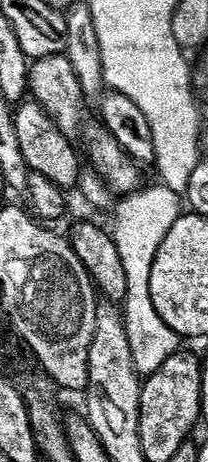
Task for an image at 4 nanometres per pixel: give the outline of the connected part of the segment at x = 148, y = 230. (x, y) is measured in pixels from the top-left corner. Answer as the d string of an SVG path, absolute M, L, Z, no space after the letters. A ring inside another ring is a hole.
M152 183L124 193L111 210L111 235L127 277L127 294L120 301L119 311L125 321L127 343L131 345L131 362L135 362L135 370L142 378L159 370L159 366L163 366L163 362L167 362L167 358L171 358L171 354L175 354L183 344L182 337L171 330L163 318L159 318L159 310L155 310L155 302L151 302L151 262L155 262L159 242L163 242L167 230L171 230L183 214L183 196L166 184Z

